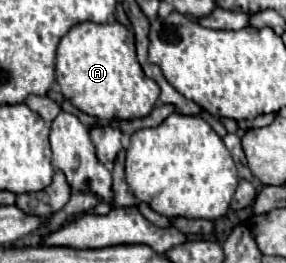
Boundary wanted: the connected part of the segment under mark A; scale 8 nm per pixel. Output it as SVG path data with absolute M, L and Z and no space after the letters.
M118 21L114 23L78 23L58 45L56 55L56 81L62 95L80 111L98 117L100 121L112 119L140 119L146 117L160 95L154 79L146 77L134 47L134 33Z

